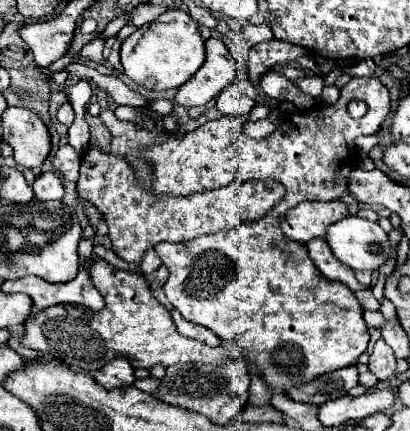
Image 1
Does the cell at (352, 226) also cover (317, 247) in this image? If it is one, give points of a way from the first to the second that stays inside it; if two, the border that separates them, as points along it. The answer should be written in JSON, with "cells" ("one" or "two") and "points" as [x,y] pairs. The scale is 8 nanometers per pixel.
{"cells":"two","points":[[325,238],[333,255],[341,263],[344,263],[344,266],[350,267],[354,272]]}

